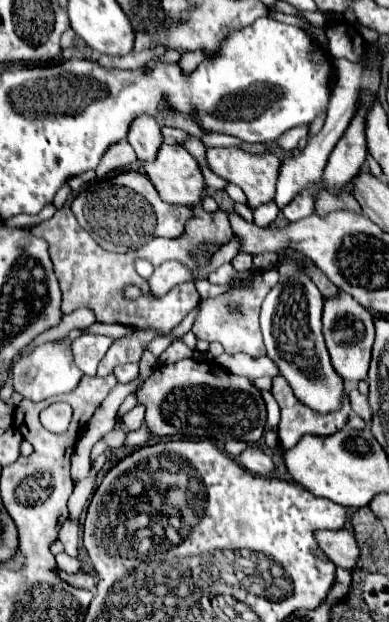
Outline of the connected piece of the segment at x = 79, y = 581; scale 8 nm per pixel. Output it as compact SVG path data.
M60 572L60 578L64 578L68 584L76 586L76 588L84 588L84 590L96 590L96 580L92 578L92 575L86 574L86 572L78 572L74 576L68 576L64 572Z

